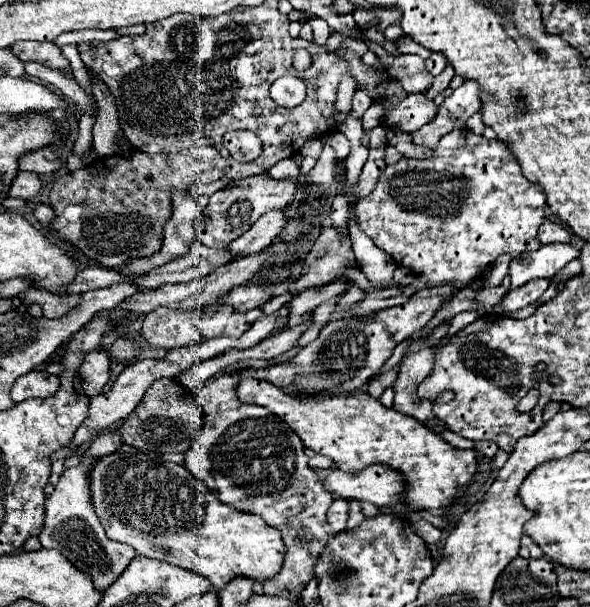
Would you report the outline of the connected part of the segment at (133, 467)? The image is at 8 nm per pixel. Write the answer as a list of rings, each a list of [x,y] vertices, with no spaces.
[[[116,452],[116,454],[110,454],[110,456],[104,456],[92,470],[90,474],[90,490],[92,490],[92,500],[94,500],[94,508],[96,508],[96,514],[106,530],[106,536],[110,540],[118,540],[118,542],[124,542],[124,544],[130,544],[138,554],[146,556],[146,558],[156,558],[156,560],[164,560],[164,562],[170,562],[174,566],[180,566],[180,568],[186,568],[186,570],[192,570],[204,578],[208,578],[212,582],[212,586],[216,590],[222,590],[230,580],[238,578],[238,576],[246,576],[250,580],[258,580],[258,582],[264,582],[264,580],[270,580],[270,576],[276,576],[278,570],[282,568],[282,560],[286,556],[286,546],[282,542],[282,534],[278,532],[278,528],[272,528],[268,526],[260,516],[256,514],[246,514],[246,512],[240,512],[232,506],[226,506],[226,504],[220,504],[220,500],[200,482],[196,480],[184,466],[178,466],[178,464],[172,464],[172,462],[164,462],[156,456],[150,456],[146,452],[142,452],[142,456],[138,454],[128,454],[128,452]]]

